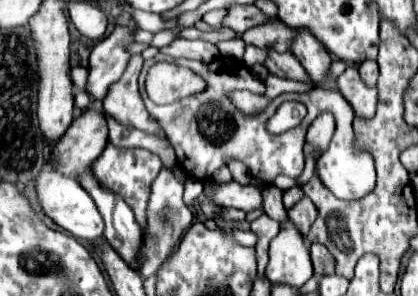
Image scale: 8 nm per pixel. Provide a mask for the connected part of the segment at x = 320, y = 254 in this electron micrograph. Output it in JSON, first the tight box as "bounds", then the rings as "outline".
{"bounds":[310,243,334,277],"outline":[[[312,243],[310,245],[310,257],[312,257],[312,265],[314,265],[314,275],[316,277],[334,273],[334,257],[330,255],[330,251],[324,245]]]}

